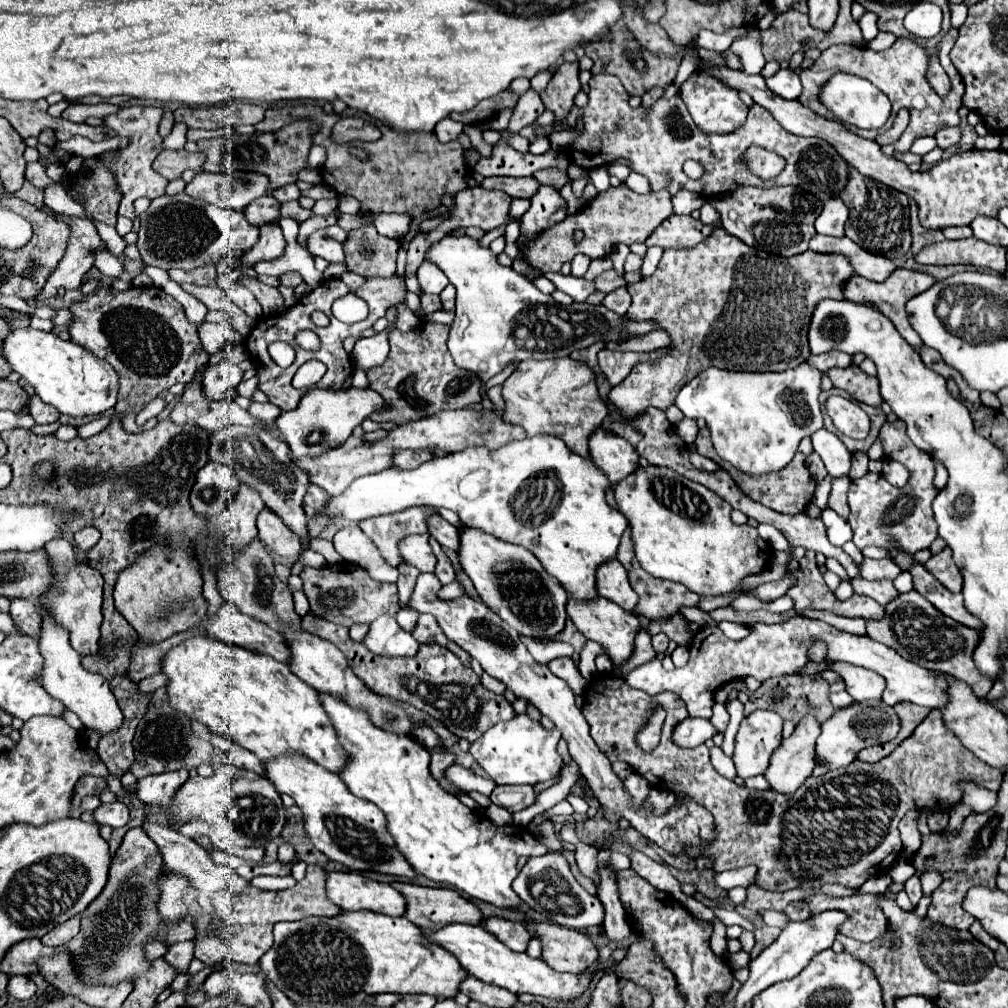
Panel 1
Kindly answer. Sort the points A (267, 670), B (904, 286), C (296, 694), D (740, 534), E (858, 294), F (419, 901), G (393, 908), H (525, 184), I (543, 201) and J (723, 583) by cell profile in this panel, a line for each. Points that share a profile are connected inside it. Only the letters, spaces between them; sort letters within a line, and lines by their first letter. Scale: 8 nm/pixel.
A C
B E
D J
F
G
H
I

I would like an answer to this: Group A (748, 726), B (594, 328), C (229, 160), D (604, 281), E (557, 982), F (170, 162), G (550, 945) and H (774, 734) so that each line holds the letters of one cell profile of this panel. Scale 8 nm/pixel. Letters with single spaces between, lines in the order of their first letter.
A H
B
C
D
E
F
G

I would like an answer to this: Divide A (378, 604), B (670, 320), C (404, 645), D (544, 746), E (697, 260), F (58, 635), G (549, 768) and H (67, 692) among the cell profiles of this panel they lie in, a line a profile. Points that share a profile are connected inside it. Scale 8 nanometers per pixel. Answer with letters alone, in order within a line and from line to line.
A
B E
C
D G
F H

